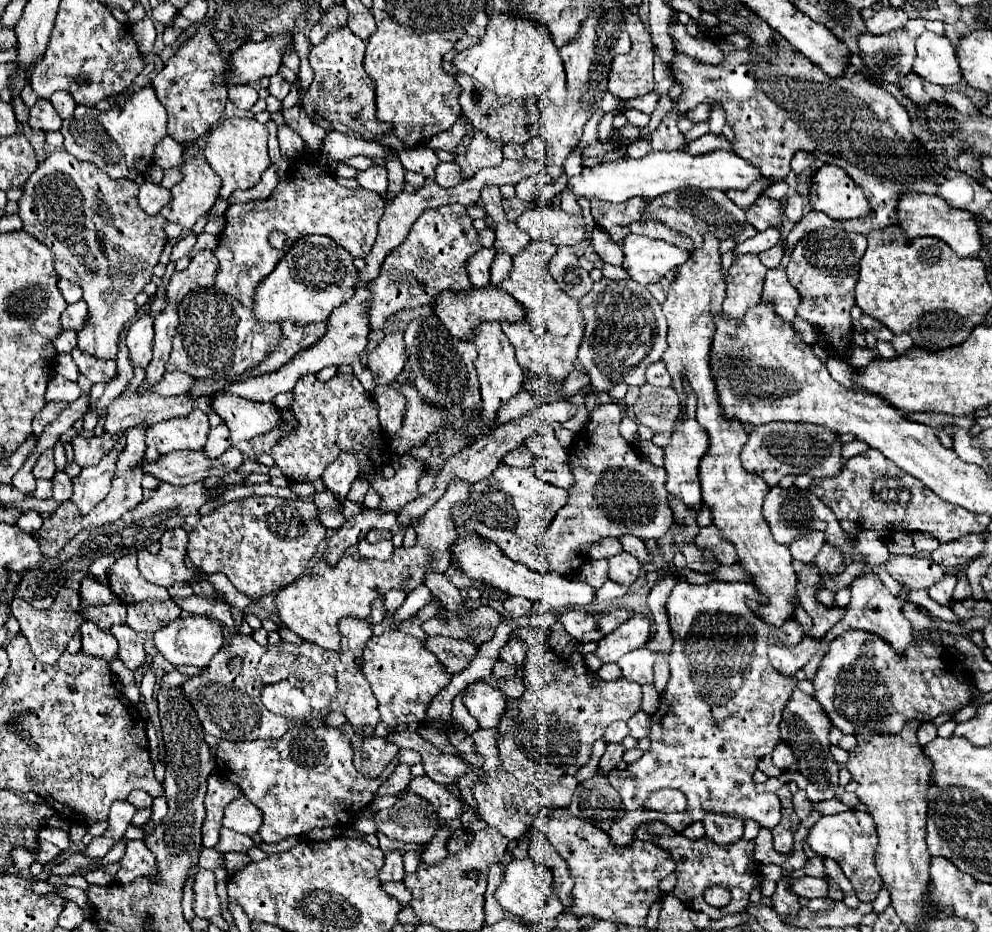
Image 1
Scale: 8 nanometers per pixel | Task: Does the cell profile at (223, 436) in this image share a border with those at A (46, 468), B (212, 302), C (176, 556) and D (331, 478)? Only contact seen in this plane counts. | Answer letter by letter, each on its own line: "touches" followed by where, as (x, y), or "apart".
A: apart
B: apart
C: apart
D: apart

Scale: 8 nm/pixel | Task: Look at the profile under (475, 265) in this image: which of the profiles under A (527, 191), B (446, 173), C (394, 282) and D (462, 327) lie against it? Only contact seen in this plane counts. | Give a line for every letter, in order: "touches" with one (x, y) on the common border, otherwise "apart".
A: apart
B: apart
C: touches (467, 268)
D: touches (480, 288)

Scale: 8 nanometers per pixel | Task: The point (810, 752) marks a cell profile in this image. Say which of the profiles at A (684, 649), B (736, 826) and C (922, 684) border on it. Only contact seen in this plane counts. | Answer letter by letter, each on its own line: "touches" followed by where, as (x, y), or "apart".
A: touches (781, 714)
B: apart
C: touches (824, 710)

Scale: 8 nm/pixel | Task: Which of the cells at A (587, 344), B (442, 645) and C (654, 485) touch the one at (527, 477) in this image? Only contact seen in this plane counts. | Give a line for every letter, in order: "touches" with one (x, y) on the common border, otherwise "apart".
A: apart
B: apart
C: touches (546, 529)

